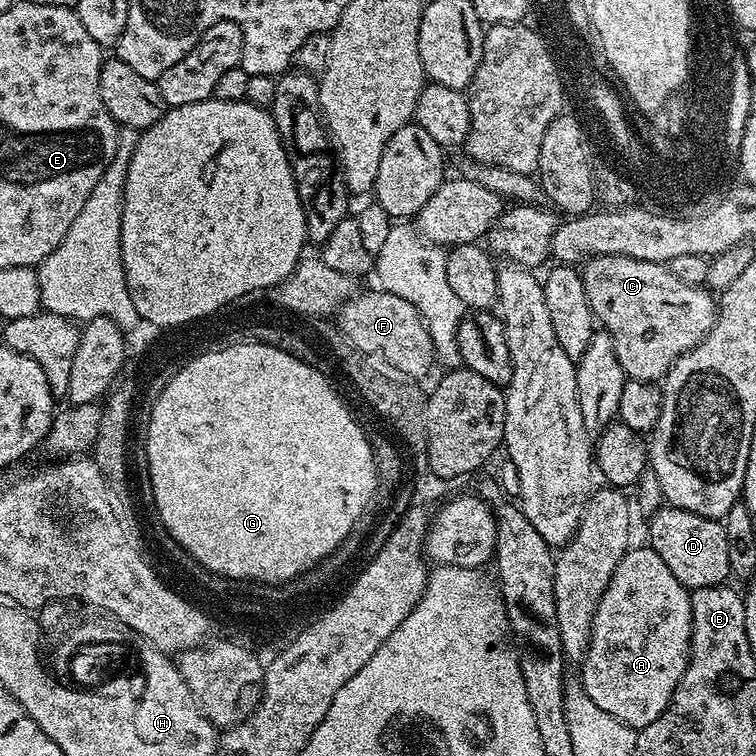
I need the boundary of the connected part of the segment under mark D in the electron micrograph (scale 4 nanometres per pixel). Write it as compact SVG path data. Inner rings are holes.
M665 506L656 511L647 524L647 543L660 555L662 562L666 562L666 566L670 566L670 574L674 574L674 578L678 578L678 582L682 582L685 588L689 590L705 588L723 584L729 579L730 554L726 550L726 530L721 521L711 520L702 514L694 514L690 510Z

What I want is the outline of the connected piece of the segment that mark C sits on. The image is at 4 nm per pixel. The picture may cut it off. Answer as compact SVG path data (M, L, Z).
M594 256L583 261L582 275L588 307L612 335L614 354L618 354L618 362L622 362L622 370L629 380L659 381L667 376L673 362L699 344L716 321L717 297L707 287L682 282L682 278L668 269L667 263L655 264L630 256Z

